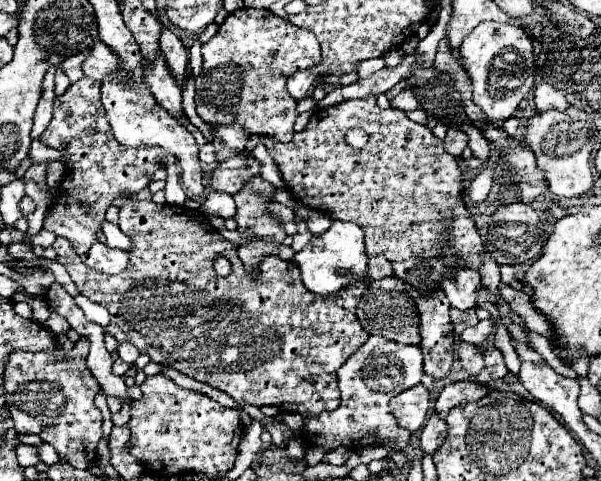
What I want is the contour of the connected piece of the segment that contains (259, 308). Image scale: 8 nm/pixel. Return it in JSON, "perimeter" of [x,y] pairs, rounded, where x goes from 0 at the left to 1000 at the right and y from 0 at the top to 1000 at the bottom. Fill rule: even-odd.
{"perimeter":[[[215,418],[198,435],[198,472],[225,501],[218,547],[198,572],[175,572],[138,551],[111,497],[95,493],[88,505],[95,543],[108,553],[131,609],[181,642],[185,672],[175,680],[178,696],[188,696],[195,709],[205,709],[205,696],[228,696],[228,705],[235,705],[231,730],[245,734],[251,751],[361,805],[394,838],[418,838],[428,846],[454,842],[474,857],[498,859],[501,867],[534,863],[537,854],[564,846],[557,771],[604,717],[607,705],[614,705],[614,692],[604,688],[591,655],[607,588],[581,593],[551,617],[521,613],[501,588],[494,547],[471,543],[461,530],[439,534],[431,549],[431,568],[418,572],[388,509],[368,489],[358,489],[351,459],[334,439],[311,430]],[[358,530],[374,530],[384,543],[388,563],[381,576],[358,572]]]}

